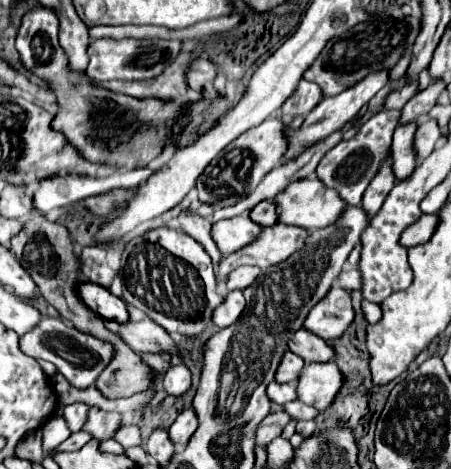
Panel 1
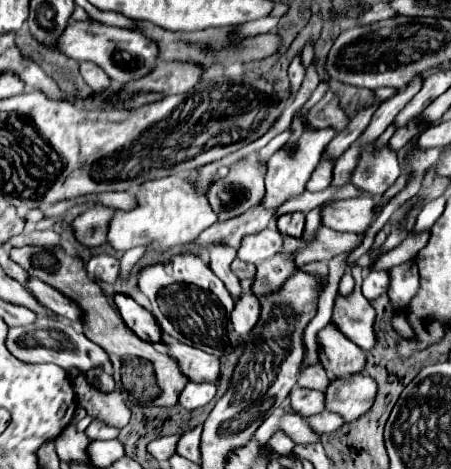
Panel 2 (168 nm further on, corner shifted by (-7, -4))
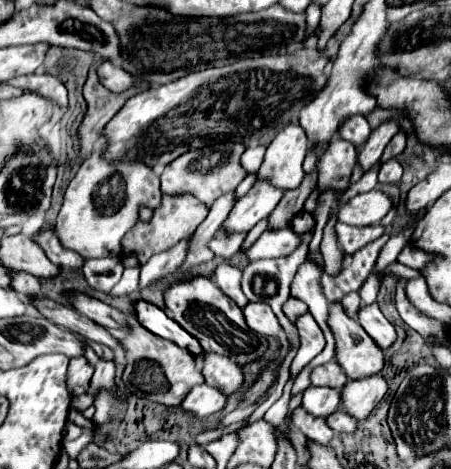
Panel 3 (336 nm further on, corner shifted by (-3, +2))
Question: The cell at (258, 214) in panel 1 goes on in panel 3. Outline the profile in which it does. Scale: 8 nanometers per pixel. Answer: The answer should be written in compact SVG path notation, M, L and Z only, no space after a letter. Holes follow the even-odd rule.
M307 211L299 213L299 217L293 219L291 229L295 229L295 233L301 233L301 235L303 235L303 233L311 233L311 229L315 229L315 219L313 219L313 215L307 213Z

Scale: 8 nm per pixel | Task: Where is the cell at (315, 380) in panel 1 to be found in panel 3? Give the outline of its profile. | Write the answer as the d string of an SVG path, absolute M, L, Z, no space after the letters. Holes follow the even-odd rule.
M375 375L367 379L349 381L341 393L343 393L343 409L357 421L363 421L371 415L377 403L385 397L387 383L383 375Z

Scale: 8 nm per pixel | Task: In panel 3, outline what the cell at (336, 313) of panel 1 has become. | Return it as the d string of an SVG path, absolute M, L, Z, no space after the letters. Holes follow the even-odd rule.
M377 303L369 307L361 307L357 321L367 329L367 333L373 337L373 341L379 343L381 349L389 349L395 343L397 339L395 325L381 313Z

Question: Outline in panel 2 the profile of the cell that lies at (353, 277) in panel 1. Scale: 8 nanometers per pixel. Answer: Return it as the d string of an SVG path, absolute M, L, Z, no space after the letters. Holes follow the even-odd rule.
M371 271L363 279L363 287L361 289L363 289L363 295L369 301L373 301L379 295L383 295L387 291L387 287L389 287L389 275L387 275L387 271Z

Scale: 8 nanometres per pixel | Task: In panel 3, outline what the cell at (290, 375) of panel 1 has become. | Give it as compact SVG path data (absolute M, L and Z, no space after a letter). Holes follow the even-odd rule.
M329 361L321 367L315 367L311 373L311 385L325 385L325 387L343 389L347 381L349 379L347 379L345 371L337 365L337 361Z

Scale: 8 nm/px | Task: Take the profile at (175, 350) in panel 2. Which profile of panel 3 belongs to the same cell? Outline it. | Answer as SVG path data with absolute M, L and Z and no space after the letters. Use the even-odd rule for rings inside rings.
M203 353L203 377L205 383L219 389L225 395L233 395L243 387L243 369L229 357L221 357L215 353Z

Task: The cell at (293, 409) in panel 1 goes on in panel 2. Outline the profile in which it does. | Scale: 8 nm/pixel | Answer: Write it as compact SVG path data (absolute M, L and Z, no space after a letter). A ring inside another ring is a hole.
M321 411L319 415L311 415L307 417L307 423L311 425L311 429L321 435L321 433L327 433L327 431L335 431L343 425L343 419L335 413L329 413L329 411Z

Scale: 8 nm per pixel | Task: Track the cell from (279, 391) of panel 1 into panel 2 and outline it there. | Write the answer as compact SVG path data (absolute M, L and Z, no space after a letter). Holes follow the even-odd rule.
M293 387L289 399L291 399L291 409L295 413L299 413L301 417L311 417L311 415L321 413L325 409L323 407L323 391Z

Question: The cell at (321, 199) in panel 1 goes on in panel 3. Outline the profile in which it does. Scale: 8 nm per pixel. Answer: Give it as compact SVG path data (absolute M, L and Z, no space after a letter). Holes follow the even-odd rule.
M373 189L369 193L353 197L347 205L343 205L343 209L339 209L339 221L357 227L377 225L389 213L391 207L393 207L391 197L381 189Z

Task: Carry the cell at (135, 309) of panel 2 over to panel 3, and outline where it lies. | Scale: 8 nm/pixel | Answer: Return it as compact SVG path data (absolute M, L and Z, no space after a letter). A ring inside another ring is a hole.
M139 301L139 303L135 303L135 311L137 311L137 321L143 327L147 327L151 333L155 333L155 335L159 335L163 339L175 341L179 347L189 349L193 355L203 353L203 347L201 347L199 339L195 339L191 333L187 333L177 321L169 319L163 309L159 309L159 307L151 305L151 303Z

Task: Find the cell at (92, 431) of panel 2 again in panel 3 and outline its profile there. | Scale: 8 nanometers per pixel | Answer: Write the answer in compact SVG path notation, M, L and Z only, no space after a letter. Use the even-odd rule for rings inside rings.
M83 339L83 343L85 343L85 353L83 353L83 357L95 367L89 393L95 393L95 391L101 389L101 387L113 389L113 387L115 387L115 363L97 357L97 353L89 347L89 343L87 343L85 339Z

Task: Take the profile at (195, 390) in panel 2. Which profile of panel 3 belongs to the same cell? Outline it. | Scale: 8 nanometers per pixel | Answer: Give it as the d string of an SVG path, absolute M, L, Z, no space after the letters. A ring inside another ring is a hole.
M197 385L195 389L191 389L191 393L187 393L181 407L193 413L195 417L209 417L213 413L219 413L225 407L225 403L227 397L219 393L219 389L209 385Z

